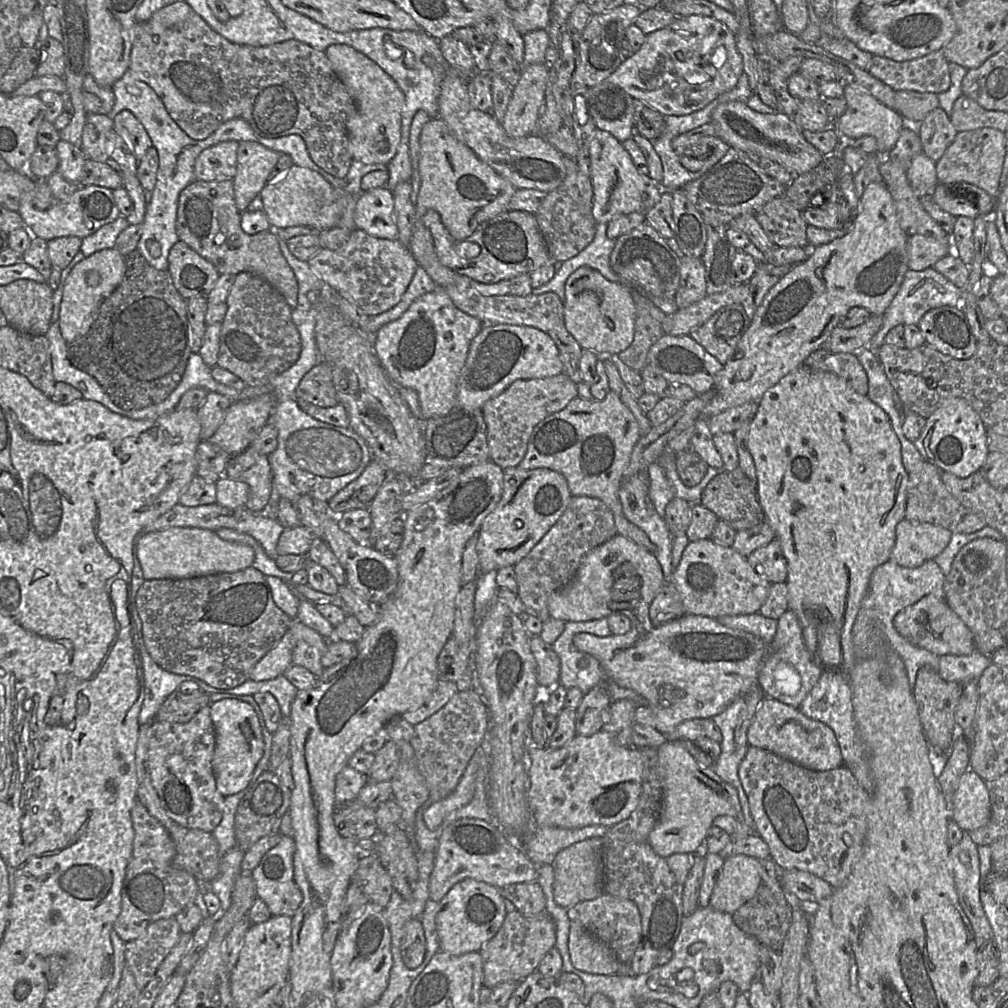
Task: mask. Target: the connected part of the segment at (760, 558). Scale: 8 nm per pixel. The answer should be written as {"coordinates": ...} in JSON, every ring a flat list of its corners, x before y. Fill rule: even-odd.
{"coordinates":[[777,538,754,550,747,560,771,584,787,580,787,562]]}

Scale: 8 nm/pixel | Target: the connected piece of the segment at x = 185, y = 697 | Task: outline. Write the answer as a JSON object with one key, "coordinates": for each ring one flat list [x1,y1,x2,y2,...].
{"coordinates":[[202,690,191,694,172,692,160,706,156,720,168,723,186,723,203,707,211,704,212,694]]}

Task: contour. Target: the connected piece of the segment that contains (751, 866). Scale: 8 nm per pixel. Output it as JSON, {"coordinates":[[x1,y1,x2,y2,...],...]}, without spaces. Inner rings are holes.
{"coordinates":[[745,854,727,856,708,906,733,914,755,895,760,884,758,859]]}

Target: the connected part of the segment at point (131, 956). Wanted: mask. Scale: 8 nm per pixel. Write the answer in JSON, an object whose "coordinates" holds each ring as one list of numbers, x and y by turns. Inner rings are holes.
{"coordinates":[[175,917,150,924,145,933,125,943,125,961,139,990,153,979,157,969,179,941,182,932]]}

